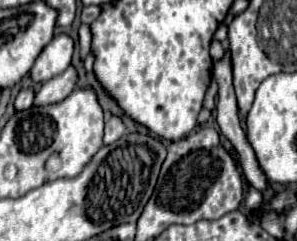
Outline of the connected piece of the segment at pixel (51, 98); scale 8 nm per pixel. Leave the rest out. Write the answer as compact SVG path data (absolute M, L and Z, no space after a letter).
M70 66L62 74L54 76L52 80L36 88L34 106L48 106L48 104L62 102L74 90L74 86L76 86L76 70Z

